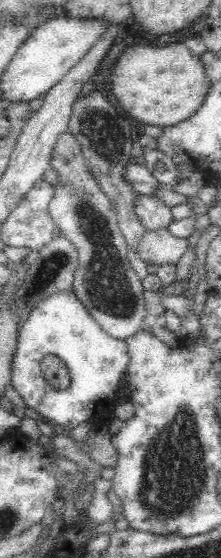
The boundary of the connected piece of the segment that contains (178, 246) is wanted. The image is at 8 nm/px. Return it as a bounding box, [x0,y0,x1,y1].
[137,228,189,265]

